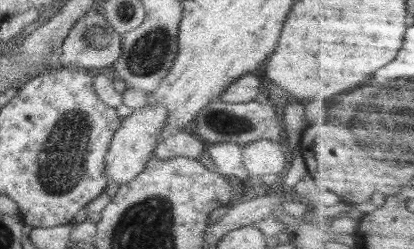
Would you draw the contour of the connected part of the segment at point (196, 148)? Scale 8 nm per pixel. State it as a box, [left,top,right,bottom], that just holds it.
[154,130,208,160]

